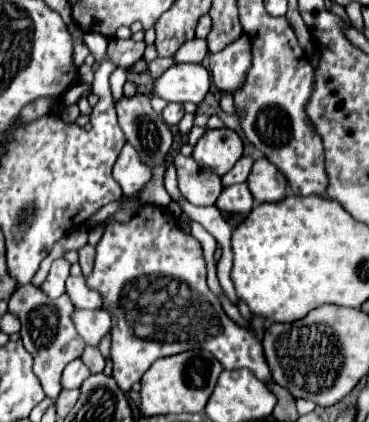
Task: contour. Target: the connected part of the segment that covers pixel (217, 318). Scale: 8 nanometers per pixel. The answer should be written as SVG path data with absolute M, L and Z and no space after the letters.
M145 205L129 223L111 221L103 237L97 245L95 269L91 277L87 277L89 287L97 287L101 291L105 309L111 311L113 331L111 331L111 357L113 357L113 377L123 393L131 389L133 383L141 381L143 373L153 365L153 361L169 355L177 355L183 351L203 349L209 351L223 369L249 369L259 381L267 383L271 379L269 367L263 355L261 343L253 337L251 331L239 327L235 321L227 317L219 299L211 293L207 285L207 269L205 257L199 241L191 235L185 235L173 215L165 207Z

